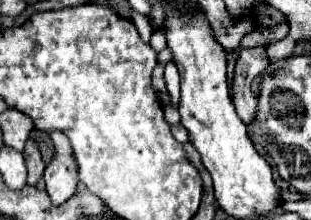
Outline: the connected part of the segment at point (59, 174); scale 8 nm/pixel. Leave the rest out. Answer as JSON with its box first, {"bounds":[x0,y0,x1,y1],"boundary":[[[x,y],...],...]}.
{"bounds":[45,130,77,204],"boundary":[[[59,130],[49,132],[53,144],[55,144],[55,158],[53,162],[45,168],[45,184],[47,184],[47,194],[53,204],[63,204],[69,200],[75,190],[77,190],[77,168],[73,164],[73,150],[69,144],[69,138],[61,134]]]}

